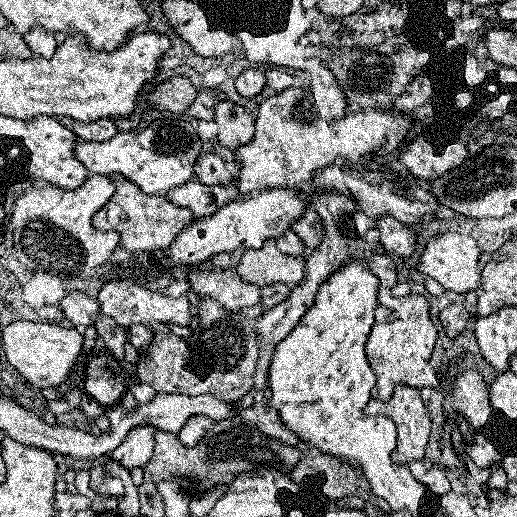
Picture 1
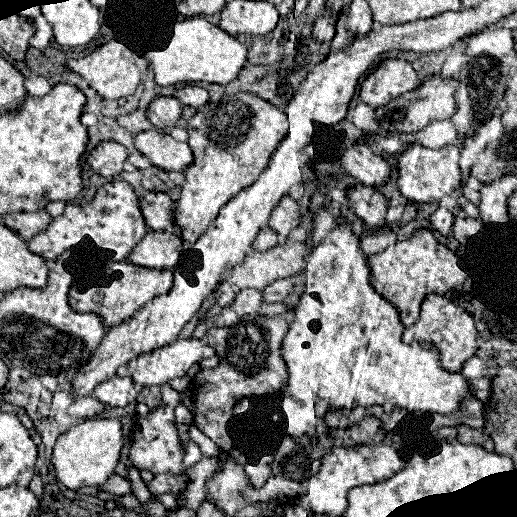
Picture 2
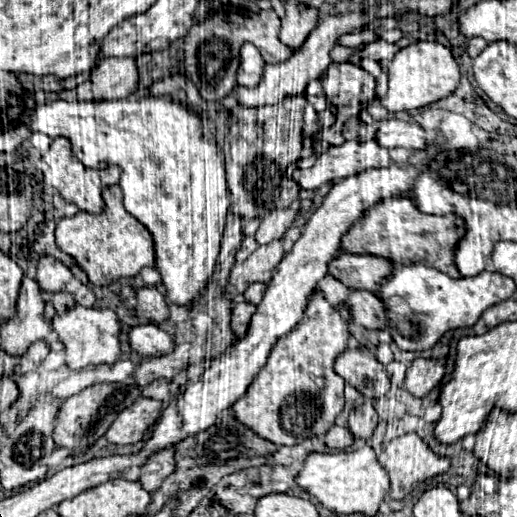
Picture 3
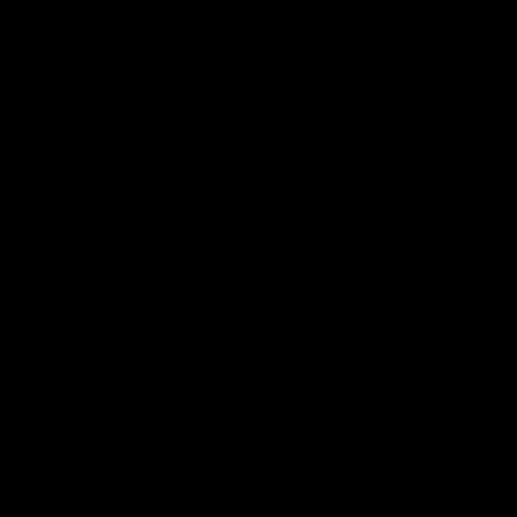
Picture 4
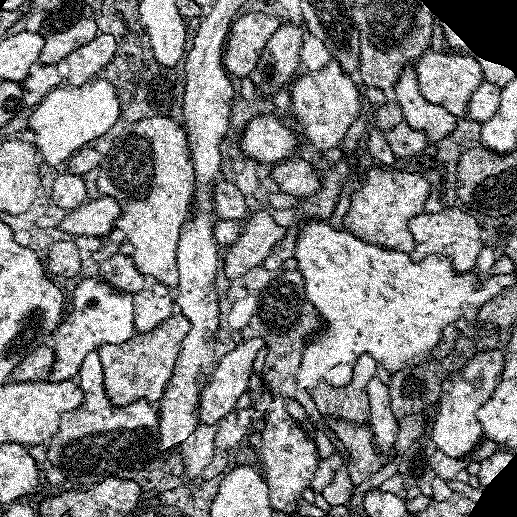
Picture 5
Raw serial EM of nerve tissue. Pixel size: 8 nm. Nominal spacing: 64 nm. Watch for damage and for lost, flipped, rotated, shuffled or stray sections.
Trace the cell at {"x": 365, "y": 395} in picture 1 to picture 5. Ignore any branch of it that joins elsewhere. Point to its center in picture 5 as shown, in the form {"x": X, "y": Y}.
{"x": 373, "y": 296}

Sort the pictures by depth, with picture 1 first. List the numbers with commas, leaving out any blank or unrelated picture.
1, 3, 2, 5

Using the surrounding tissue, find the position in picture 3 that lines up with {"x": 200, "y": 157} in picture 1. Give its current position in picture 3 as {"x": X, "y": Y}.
{"x": 377, "y": 317}

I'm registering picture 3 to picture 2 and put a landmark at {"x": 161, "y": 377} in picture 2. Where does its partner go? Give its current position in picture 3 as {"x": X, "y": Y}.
{"x": 346, "y": 150}

